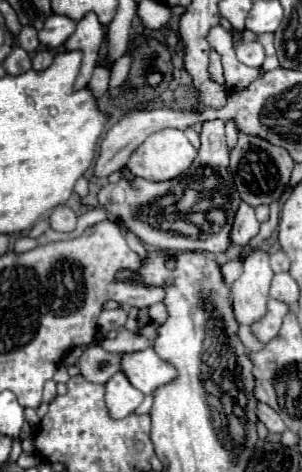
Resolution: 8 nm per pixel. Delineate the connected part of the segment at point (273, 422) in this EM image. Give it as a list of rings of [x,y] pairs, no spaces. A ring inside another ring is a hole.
[[[261,402],[257,404],[257,418],[267,426],[269,432],[281,434],[285,430],[285,424],[283,424],[281,416],[271,406],[267,406],[267,404],[261,404]]]

